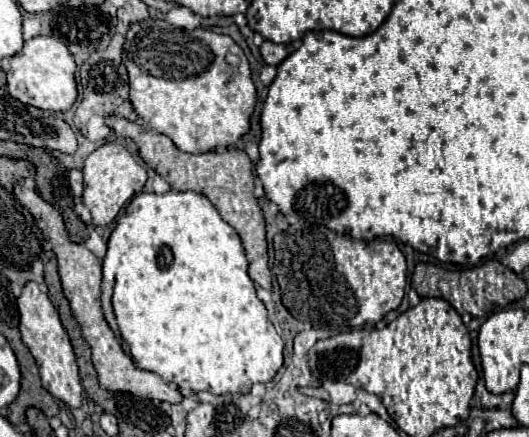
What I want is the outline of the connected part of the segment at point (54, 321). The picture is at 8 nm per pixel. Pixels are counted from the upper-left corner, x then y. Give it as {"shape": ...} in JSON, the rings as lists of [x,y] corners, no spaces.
{"shape":[[[27,281],[23,285],[21,295],[17,297],[17,307],[19,307],[19,331],[23,343],[29,347],[31,355],[37,361],[39,375],[43,381],[43,387],[69,407],[79,407],[81,405],[81,395],[83,395],[83,385],[79,379],[79,367],[75,363],[75,353],[71,347],[71,341],[59,321],[59,313],[49,301],[47,293],[39,289],[35,281]]]}

